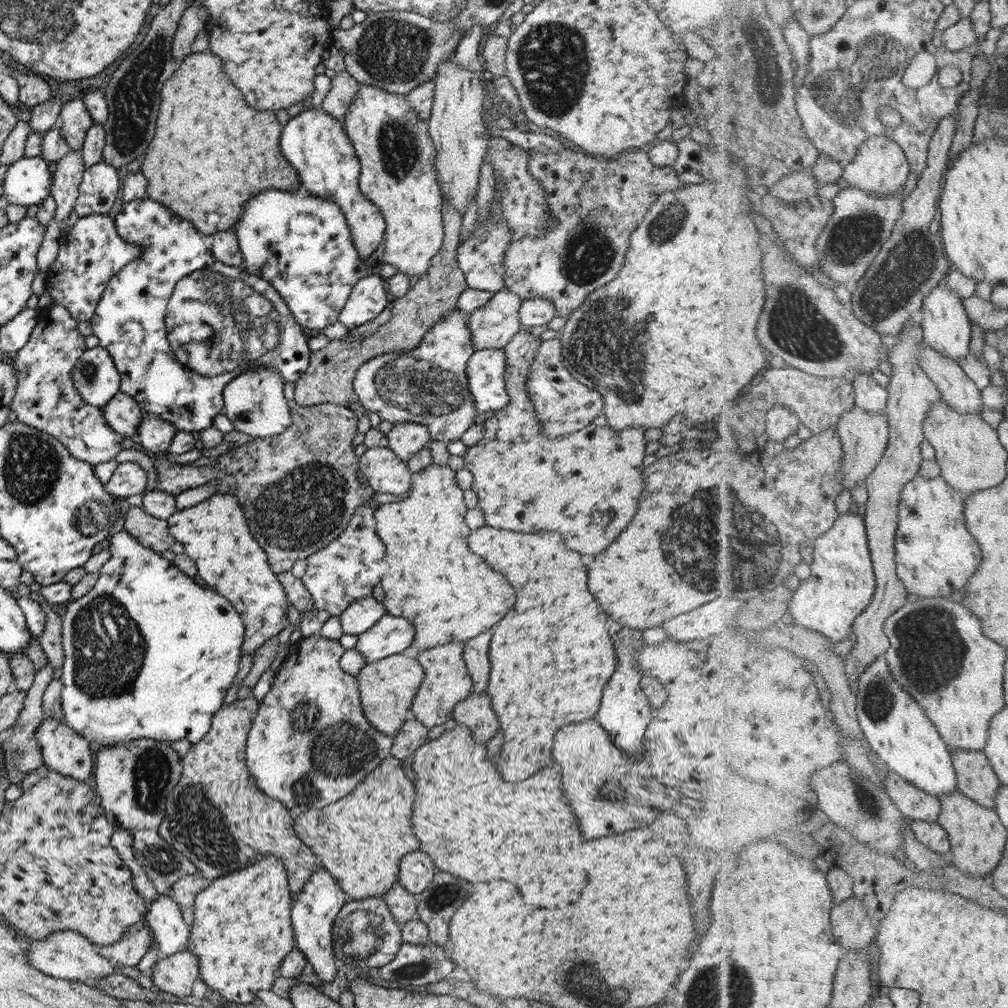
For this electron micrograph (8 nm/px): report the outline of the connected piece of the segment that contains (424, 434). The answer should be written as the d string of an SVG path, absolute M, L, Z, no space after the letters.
M397 423L387 432L382 445L390 448L395 456L406 461L413 456L423 445L430 442L428 428L417 423Z

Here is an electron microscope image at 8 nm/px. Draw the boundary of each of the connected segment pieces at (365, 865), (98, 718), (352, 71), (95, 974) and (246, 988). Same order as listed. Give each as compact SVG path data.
M389 754L350 793L334 803L298 814L293 818L292 827L295 836L314 854L317 864L331 874L349 899L381 897L397 881L401 856L419 848L419 842L409 828L414 798L414 784L401 769L400 760Z
M127 531L113 533L106 540L106 548L110 552L108 559L98 570L98 577L91 590L78 599L71 599L62 606L62 665L57 676L63 683L60 692L60 703L63 709L63 722L80 737L93 746L107 747L118 745L128 740L150 738L171 742L188 740L190 744L198 743L210 729L210 720L223 704L223 696L234 680L240 661L241 643L244 639L244 624L238 612L220 594L207 586L197 585L192 577L185 576L171 561L163 559L160 553L140 545Z
M386 10L367 15L349 30L331 29L333 48L344 48L344 70L358 84L406 95L422 82L433 80L439 64L452 56L460 40L454 18L431 20L414 12Z
M58 931L51 933L43 941L27 939L24 939L24 941L26 941L24 947L28 950L28 952L25 952L28 963L43 974L63 980L91 983L117 972L115 964L98 953L98 947L91 944L85 936L75 932Z
M259 856L255 864L239 872L213 880L193 900L193 920L186 949L198 960L198 976L211 990L232 1003L250 1003L258 990L270 990L283 957L294 947L289 920L292 898L288 889L286 869L275 856Z

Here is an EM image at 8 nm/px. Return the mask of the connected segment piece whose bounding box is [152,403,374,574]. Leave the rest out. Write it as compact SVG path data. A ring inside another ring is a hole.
M332 403L313 406L291 406L290 424L284 432L271 438L254 439L241 447L221 454L215 465L191 466L173 463L164 455L155 457L156 489L175 496L215 479L215 493L233 495L242 509L251 536L267 555L269 568L277 574L287 572L295 560L307 558L335 540L348 525L357 507L367 503L374 492L356 477L359 463L351 441L357 434L358 417L348 408Z

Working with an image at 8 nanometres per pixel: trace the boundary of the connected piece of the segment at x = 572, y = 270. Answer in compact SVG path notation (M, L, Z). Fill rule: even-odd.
M546 132L559 139L565 147L547 154L528 153L526 167L545 190L544 199L550 217L546 229L537 236L524 236L510 242L502 260L503 280L504 286L522 301L537 297L547 299L554 308L554 316L567 318L592 290L616 277L624 261L631 231L639 224L650 204L655 202L657 195L663 191L678 189L681 185L673 167L651 165L645 155L645 149L621 152L612 158L602 158L568 144L567 140L563 140L555 132Z

